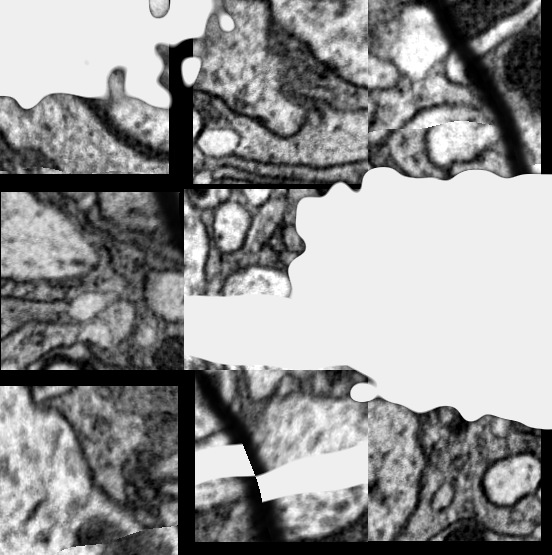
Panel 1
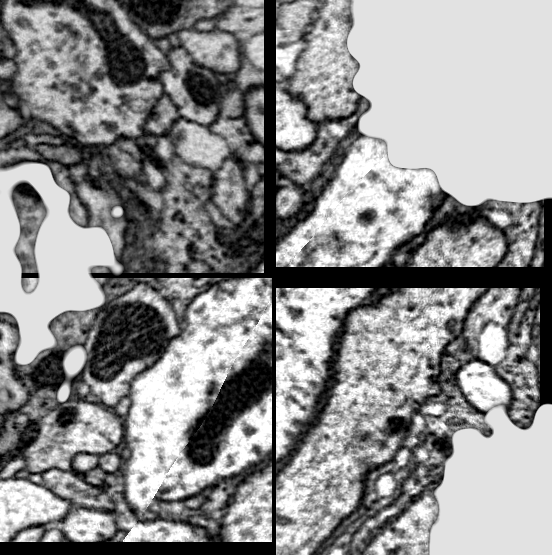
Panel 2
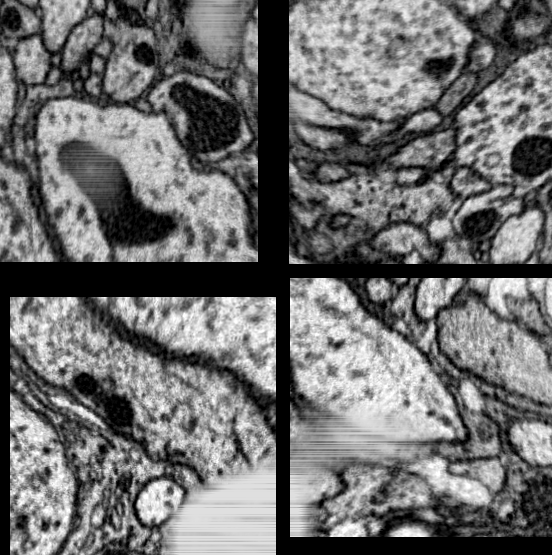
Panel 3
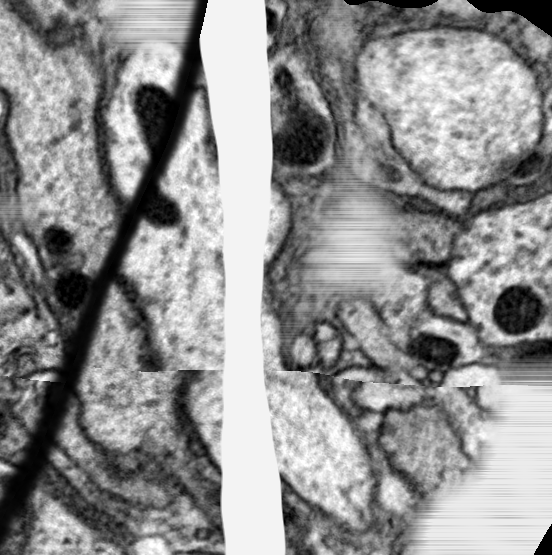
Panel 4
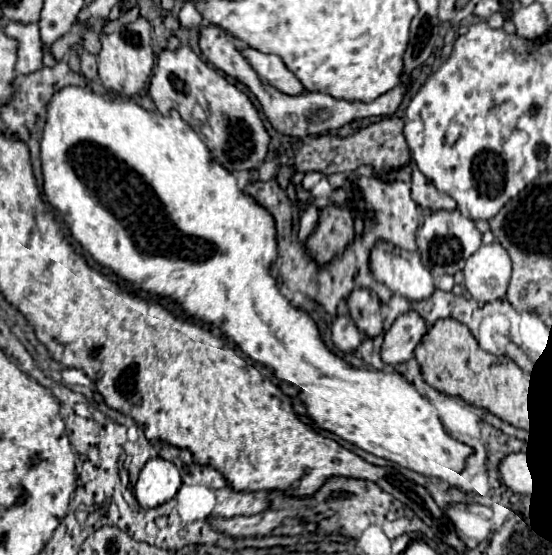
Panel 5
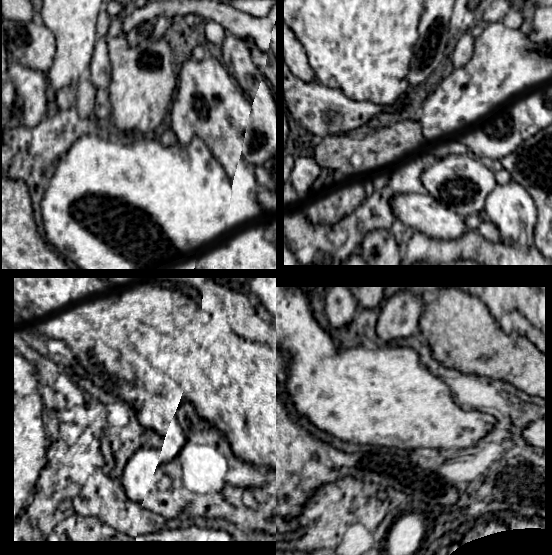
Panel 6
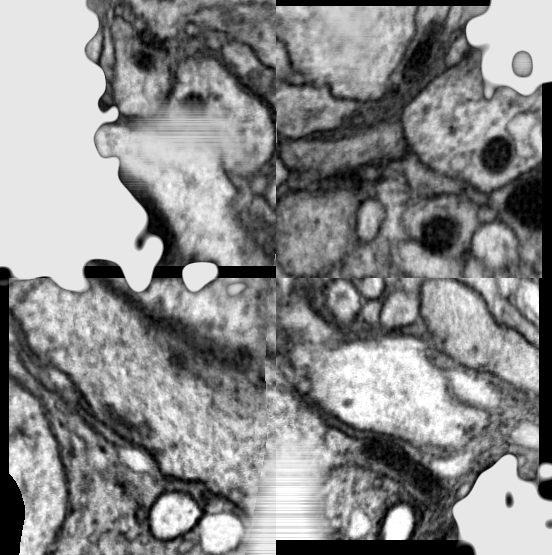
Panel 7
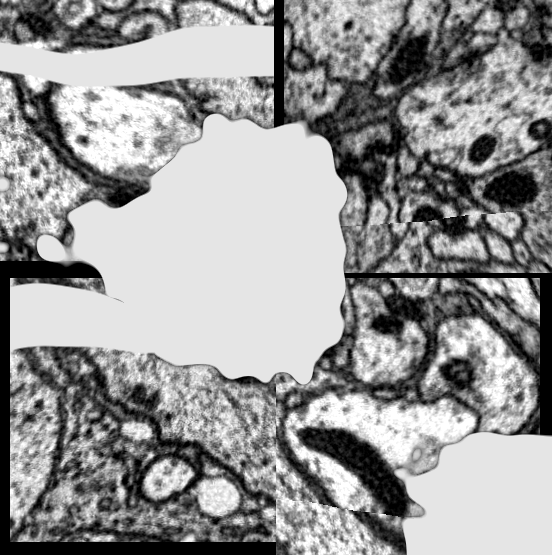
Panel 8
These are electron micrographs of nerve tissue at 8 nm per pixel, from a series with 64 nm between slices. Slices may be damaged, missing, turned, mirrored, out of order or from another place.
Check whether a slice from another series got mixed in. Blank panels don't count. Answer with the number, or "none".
none

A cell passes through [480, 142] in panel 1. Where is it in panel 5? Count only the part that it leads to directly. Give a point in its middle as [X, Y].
[406, 334]

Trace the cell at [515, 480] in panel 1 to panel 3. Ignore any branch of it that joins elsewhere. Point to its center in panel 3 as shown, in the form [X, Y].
[160, 500]

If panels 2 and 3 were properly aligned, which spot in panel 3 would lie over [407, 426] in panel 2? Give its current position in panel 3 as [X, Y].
[118, 423]

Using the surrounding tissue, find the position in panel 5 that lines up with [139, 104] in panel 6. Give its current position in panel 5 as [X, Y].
[119, 71]

